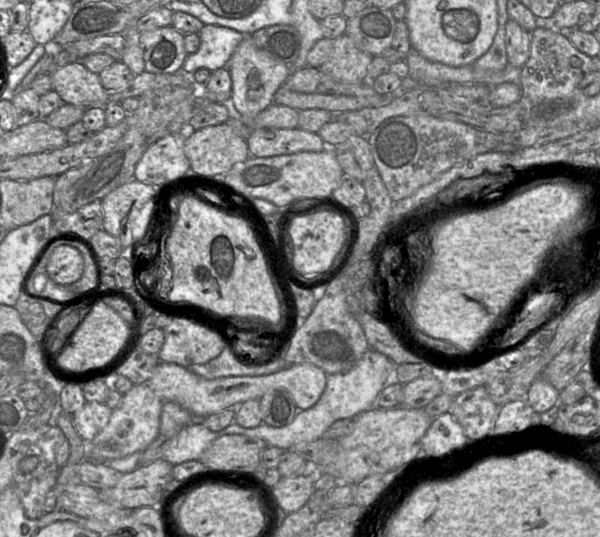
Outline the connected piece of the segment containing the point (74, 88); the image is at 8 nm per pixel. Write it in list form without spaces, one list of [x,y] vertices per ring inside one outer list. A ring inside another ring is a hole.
[[[77,60],[52,70],[52,88],[64,103],[81,107],[103,106],[110,100],[107,91],[99,78],[99,74],[90,71]]]

